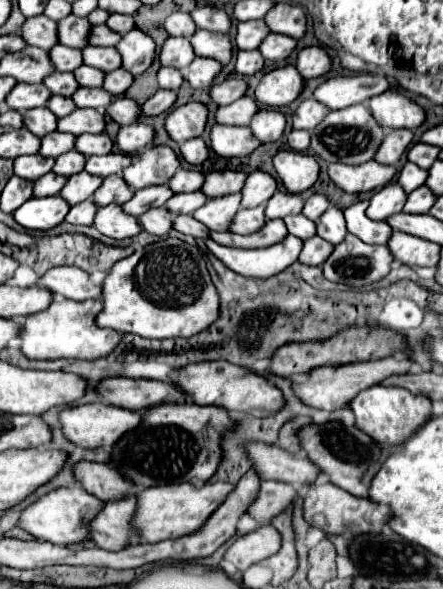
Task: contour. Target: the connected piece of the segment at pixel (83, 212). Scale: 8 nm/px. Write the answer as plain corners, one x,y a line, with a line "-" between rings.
86,199
86,201
70,207
66,221
72,225
92,225
94,215
96,215
96,205
94,205
94,201

